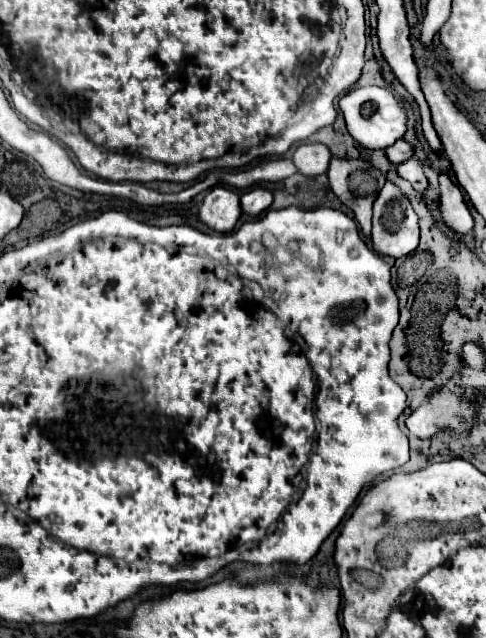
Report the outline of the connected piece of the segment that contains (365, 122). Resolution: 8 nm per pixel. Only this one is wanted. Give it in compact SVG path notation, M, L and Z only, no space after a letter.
M359 87L349 91L339 99L339 107L343 111L347 129L355 141L365 149L387 149L397 139L401 139L407 131L407 111L403 103L385 87Z

